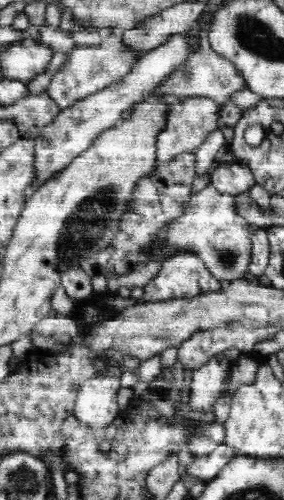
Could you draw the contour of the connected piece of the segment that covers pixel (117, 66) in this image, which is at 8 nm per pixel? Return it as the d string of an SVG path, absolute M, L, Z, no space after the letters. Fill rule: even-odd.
M119 32L112 35L104 35L100 46L80 46L72 51L72 60L58 71L51 74L49 94L61 103L61 106L72 105L78 99L82 99L88 94L94 94L97 90L108 86L119 76L122 76L131 65L134 58L119 43Z

